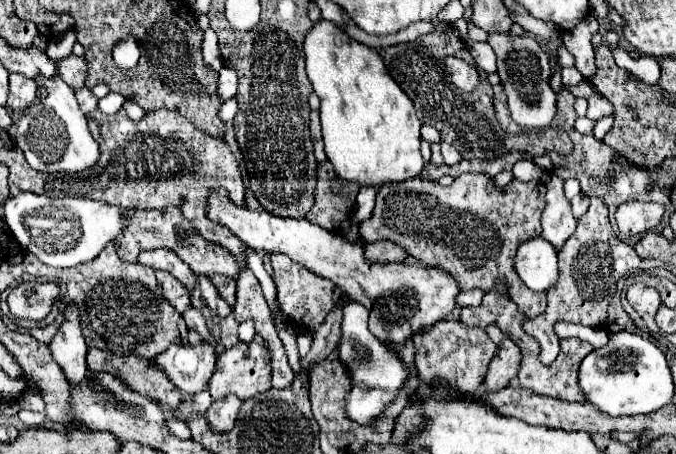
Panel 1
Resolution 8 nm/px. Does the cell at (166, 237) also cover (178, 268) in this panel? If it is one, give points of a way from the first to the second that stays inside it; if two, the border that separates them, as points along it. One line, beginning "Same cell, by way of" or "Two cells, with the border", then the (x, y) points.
Two cells, with the border (138, 263), (139, 252), (152, 249), (167, 249), (174, 251), (190, 267), (195, 276)

